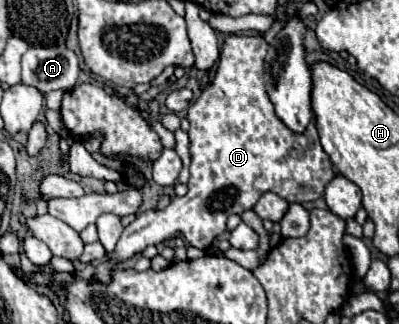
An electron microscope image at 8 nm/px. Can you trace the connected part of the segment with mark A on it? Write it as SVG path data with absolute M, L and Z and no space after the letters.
M30 47L22 57L22 83L48 95L56 89L70 91L78 81L78 57L68 47Z

